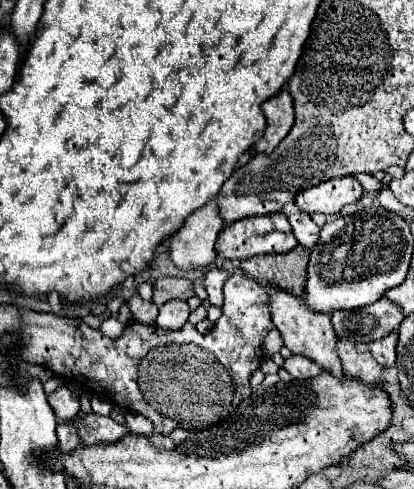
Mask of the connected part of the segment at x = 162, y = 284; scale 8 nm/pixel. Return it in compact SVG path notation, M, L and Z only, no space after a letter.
M168 277L168 279L158 279L154 283L154 297L152 303L156 303L158 307L164 305L168 299L190 299L194 295L192 283L188 279L176 279L176 277Z

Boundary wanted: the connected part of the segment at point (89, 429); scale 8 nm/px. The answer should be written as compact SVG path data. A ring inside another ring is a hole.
M88 413L84 419L74 419L74 425L78 429L82 445L96 445L96 443L114 443L122 439L128 429L118 425L112 417L102 417Z

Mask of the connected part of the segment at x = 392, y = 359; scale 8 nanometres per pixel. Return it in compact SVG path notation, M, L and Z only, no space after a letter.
M396 331L370 343L370 351L382 367L394 367L394 363L396 363L396 343L398 343Z

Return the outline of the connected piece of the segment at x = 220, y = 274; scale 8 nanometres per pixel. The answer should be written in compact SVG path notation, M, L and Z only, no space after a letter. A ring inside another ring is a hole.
M208 269L204 285L206 285L206 293L208 293L208 299L210 299L212 305L222 307L222 301L224 301L222 287L224 287L226 279L228 279L228 271L224 271L224 269Z

